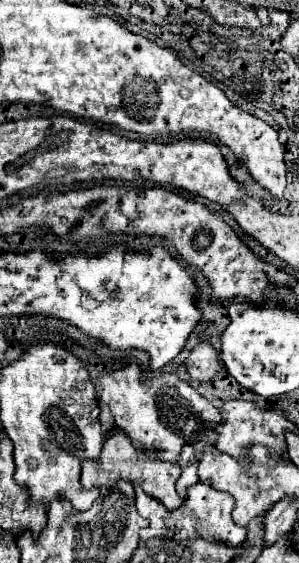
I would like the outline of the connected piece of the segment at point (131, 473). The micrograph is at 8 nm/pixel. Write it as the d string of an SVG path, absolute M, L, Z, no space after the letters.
M114 429L112 435L102 445L100 457L94 461L82 463L82 479L80 481L82 481L84 489L92 489L92 487L100 489L100 487L114 487L116 481L124 479L132 485L140 485L144 489L144 493L148 493L150 497L156 497L160 503L164 503L164 507L168 511L174 511L182 503L182 497L174 489L178 477L180 477L180 465L156 461L156 457L148 457L146 453L140 453L132 445L132 441L128 437L124 437L124 433L120 429Z

